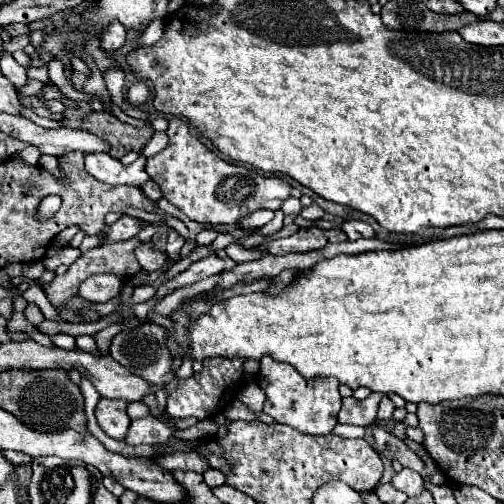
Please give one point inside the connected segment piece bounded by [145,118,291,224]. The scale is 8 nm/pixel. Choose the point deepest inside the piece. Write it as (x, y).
(207, 189)

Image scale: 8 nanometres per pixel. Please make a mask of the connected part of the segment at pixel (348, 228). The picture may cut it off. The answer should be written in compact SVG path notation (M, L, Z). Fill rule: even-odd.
M347 220L343 224L343 232L347 234L349 240L357 240L357 238L373 238L375 232L369 224L365 222L359 222L359 220Z

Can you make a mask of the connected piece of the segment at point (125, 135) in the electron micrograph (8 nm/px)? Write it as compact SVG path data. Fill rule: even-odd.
M91 112L83 120L83 130L107 140L111 144L111 156L123 158L127 152L141 152L143 146L153 136L153 126L147 124L143 128L135 128L131 124L125 124L117 120L109 112Z

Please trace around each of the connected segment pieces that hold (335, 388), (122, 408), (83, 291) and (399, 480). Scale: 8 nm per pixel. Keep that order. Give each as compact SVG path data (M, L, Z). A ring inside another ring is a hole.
M269 356L261 358L261 370L257 374L257 384L265 392L267 400L263 412L273 416L303 434L329 434L337 424L337 412L341 408L339 382L335 378L327 380L305 380L291 368L291 364L275 362Z
M101 398L97 408L95 408L95 416L97 422L101 426L101 430L115 438L115 440L123 440L127 434L127 428L131 424L131 418L127 416L127 402L125 400L107 400Z
M95 274L79 286L79 296L91 302L107 302L121 292L123 280L111 274Z
M403 468L401 472L397 472L397 474L393 476L391 484L393 484L395 488L403 490L407 496L417 496L417 494L421 494L421 490L423 490L423 478L421 478L421 474L417 474L417 472L409 470L409 468Z

